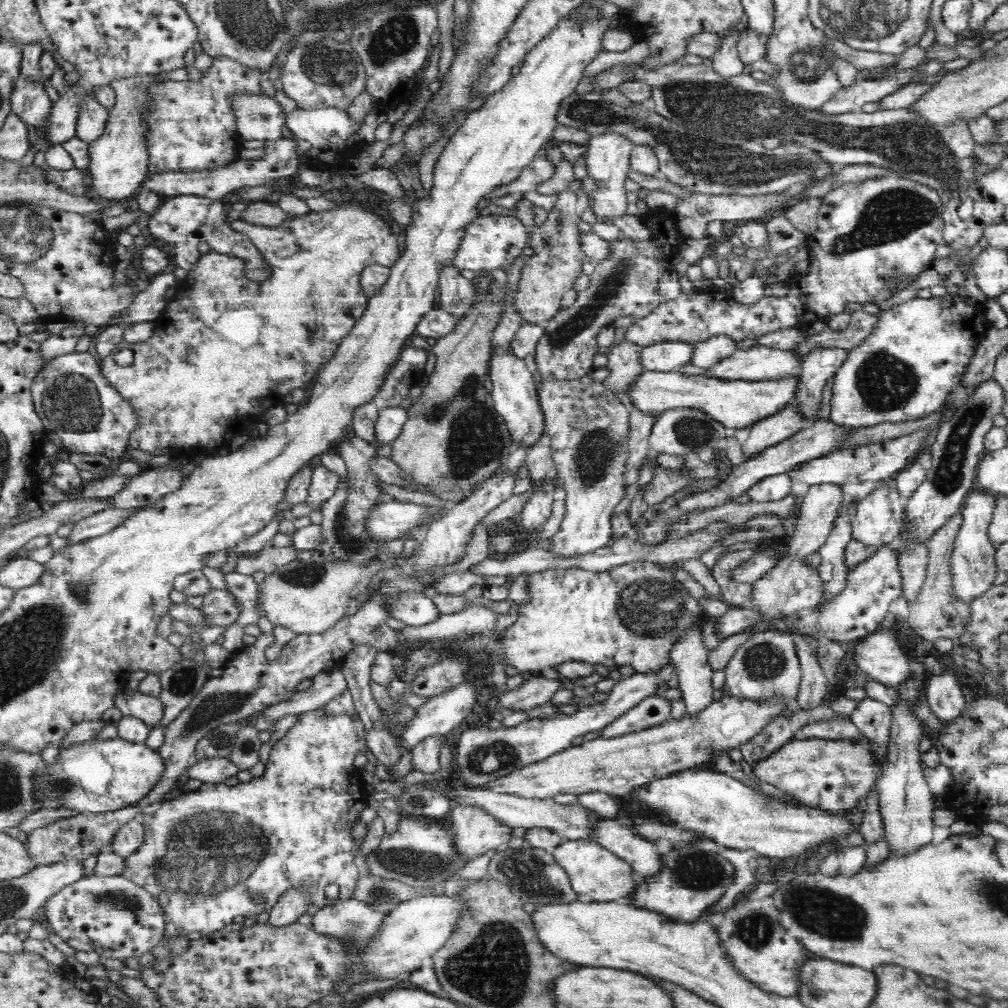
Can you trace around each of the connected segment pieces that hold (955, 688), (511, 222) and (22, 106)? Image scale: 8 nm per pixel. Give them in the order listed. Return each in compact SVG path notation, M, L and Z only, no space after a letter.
M948 668L940 675L929 675L926 696L931 712L942 722L954 720L964 710L964 694L955 668Z
M486 216L486 218L474 219L465 226L461 245L454 256L454 266L459 271L468 269L474 273L478 270L508 269L515 262L514 258L522 256L520 252L526 246L526 243L520 244L520 240L526 238L527 229L520 221L519 218L512 218L512 216Z
M20 75L14 83L11 98L11 112L20 117L25 123L41 128L42 122L52 110L52 102L42 83L26 81L24 75Z

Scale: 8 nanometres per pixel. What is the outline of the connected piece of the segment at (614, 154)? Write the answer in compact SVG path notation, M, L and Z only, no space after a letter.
M607 131L602 135L595 135L589 141L588 172L592 174L597 183L597 191L593 194L590 206L600 218L612 218L626 215L626 190L624 183L631 168L631 154L635 148L634 143L620 133Z

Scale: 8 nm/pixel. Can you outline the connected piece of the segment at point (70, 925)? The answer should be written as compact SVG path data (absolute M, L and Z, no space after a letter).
M122 875L116 876L96 876L81 878L60 890L52 898L45 902L46 918L52 926L54 933L58 933L64 942L67 942L75 950L90 950L106 958L132 958L132 956L142 956L154 948L160 940L164 939L164 918L163 910L160 909L159 902L156 901L150 892L143 887L137 886L135 882L124 878Z

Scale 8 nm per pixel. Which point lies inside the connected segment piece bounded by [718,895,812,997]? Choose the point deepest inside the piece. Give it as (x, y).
(752, 936)

